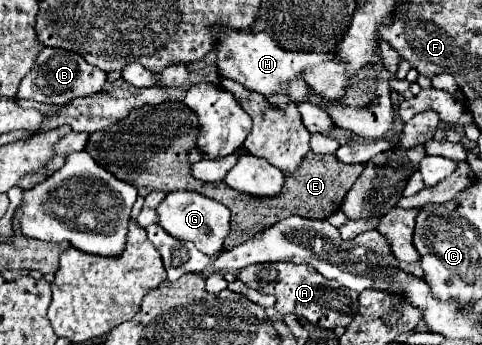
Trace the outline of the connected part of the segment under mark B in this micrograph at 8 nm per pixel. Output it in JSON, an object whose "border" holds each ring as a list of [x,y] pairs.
{"border":[[[43,48],[37,54],[37,60],[29,74],[21,80],[17,98],[35,100],[43,104],[67,104],[71,98],[85,98],[101,92],[107,84],[103,70],[87,64],[79,54],[73,54],[63,48]]]}

